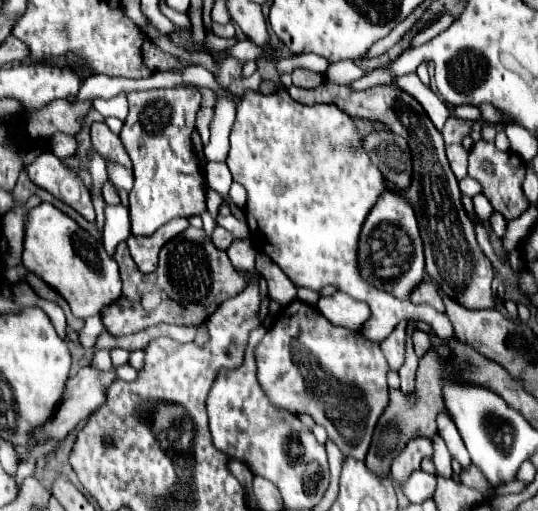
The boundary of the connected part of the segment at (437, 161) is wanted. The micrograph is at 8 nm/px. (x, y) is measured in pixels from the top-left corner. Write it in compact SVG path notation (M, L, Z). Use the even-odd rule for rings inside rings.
M326 82L314 90L290 86L288 92L294 100L304 104L316 104L316 102L336 104L354 118L382 122L394 134L400 134L408 140L414 158L414 174L412 174L412 186L404 194L406 198L410 198L414 212L418 214L420 234L426 246L426 274L442 288L442 292L448 298L452 298L460 306L468 310L494 308L496 300L490 286L494 278L492 264L480 250L474 236L474 224L470 222L466 210L462 208L458 180L452 174L448 158L444 154L442 134L434 128L420 102L392 84L355 91L347 86Z

